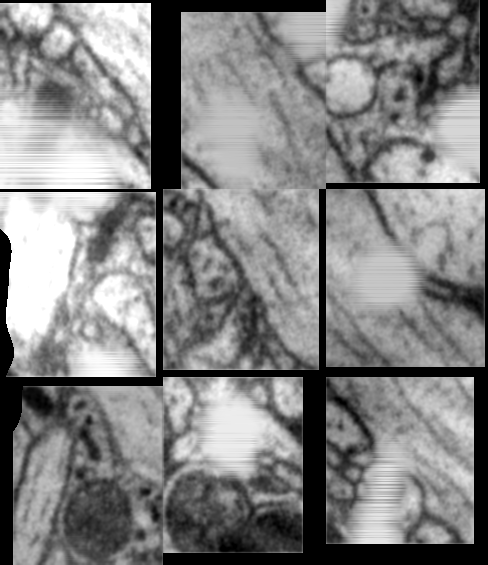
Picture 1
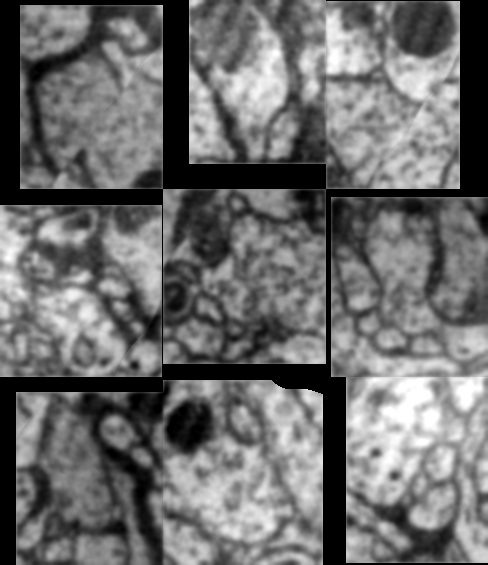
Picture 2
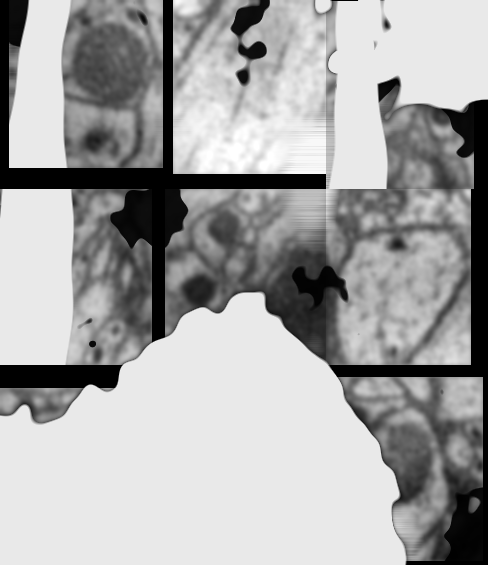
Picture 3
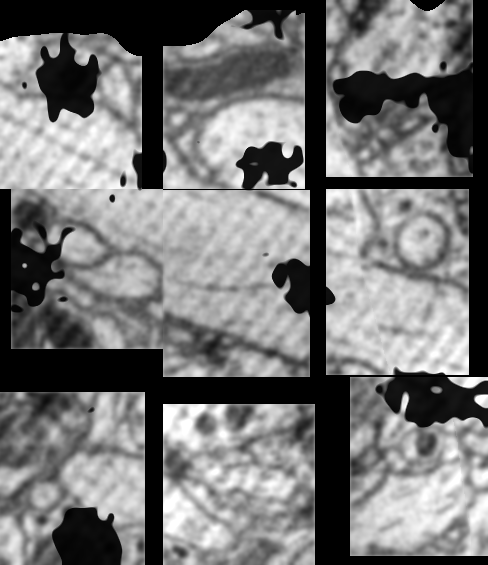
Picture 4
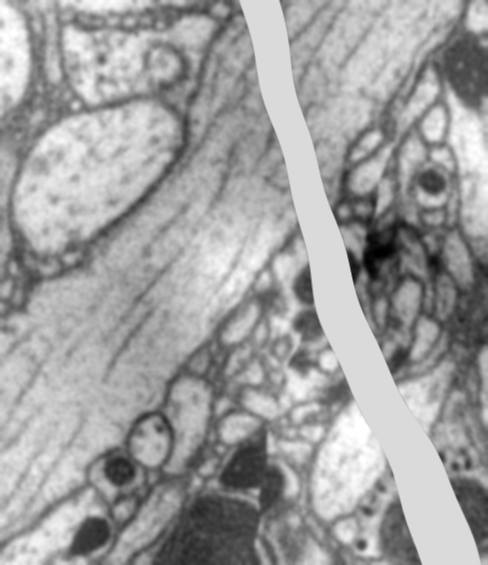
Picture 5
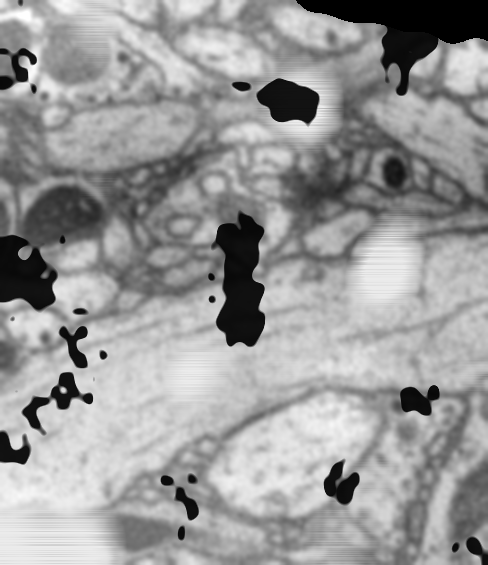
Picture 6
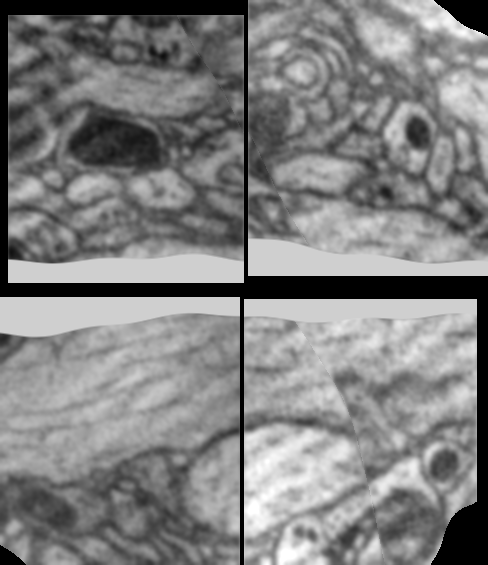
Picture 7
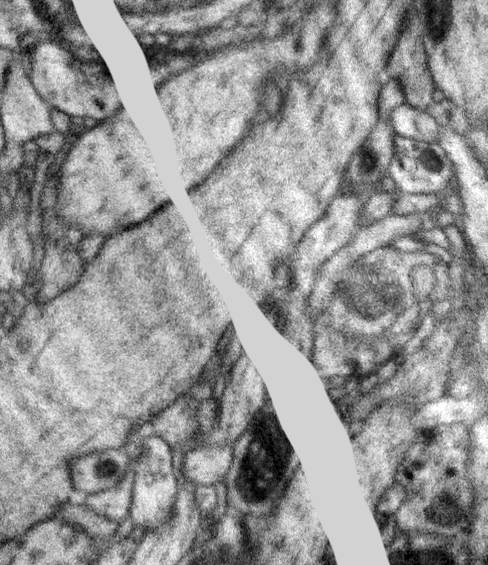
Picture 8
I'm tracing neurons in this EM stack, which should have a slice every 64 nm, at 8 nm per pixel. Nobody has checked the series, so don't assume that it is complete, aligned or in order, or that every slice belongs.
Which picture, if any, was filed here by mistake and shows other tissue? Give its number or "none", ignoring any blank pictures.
2

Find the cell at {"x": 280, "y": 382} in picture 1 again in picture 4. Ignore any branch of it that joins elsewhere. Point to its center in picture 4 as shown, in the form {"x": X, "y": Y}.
{"x": 132, "y": 278}

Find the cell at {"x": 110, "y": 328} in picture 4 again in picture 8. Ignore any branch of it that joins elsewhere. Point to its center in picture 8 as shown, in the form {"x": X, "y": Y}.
{"x": 206, "y": 466}

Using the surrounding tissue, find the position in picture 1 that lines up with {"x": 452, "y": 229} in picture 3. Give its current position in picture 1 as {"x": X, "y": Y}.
{"x": 375, "y": 138}

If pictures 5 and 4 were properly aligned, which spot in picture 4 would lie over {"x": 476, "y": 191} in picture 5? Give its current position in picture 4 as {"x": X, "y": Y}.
{"x": 428, "y": 489}

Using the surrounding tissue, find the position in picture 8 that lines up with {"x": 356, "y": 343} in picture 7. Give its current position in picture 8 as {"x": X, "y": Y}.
{"x": 300, "y": 114}

